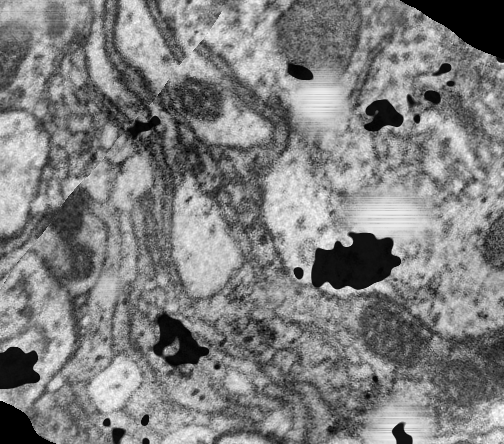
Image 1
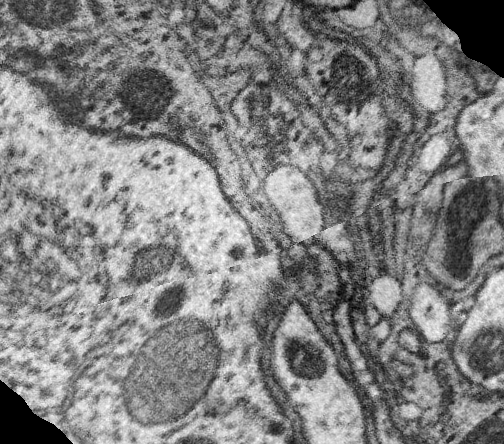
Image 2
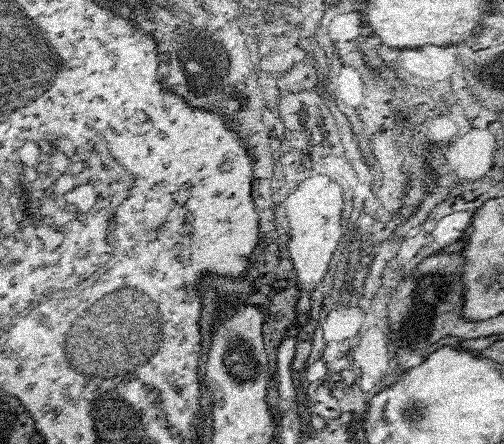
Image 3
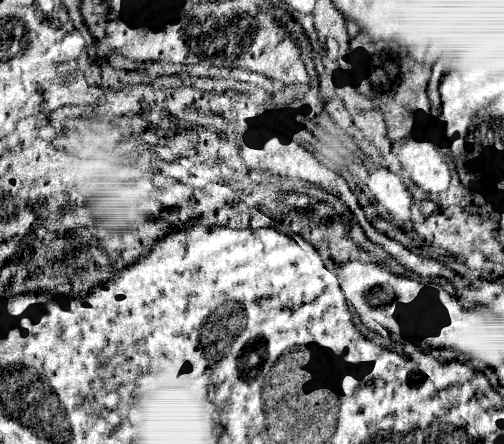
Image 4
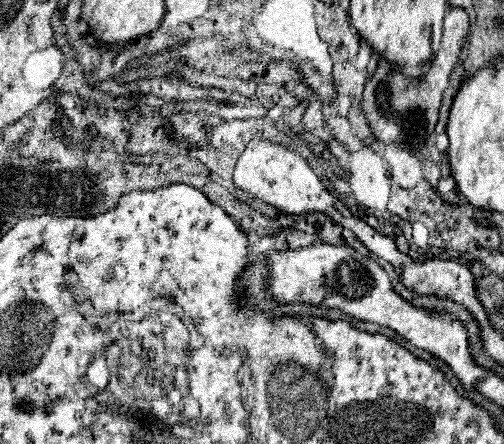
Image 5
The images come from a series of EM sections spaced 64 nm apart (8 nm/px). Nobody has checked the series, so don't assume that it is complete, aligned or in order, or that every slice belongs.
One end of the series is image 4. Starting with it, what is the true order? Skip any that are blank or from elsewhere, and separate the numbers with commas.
4, 2, 3, 1, 5

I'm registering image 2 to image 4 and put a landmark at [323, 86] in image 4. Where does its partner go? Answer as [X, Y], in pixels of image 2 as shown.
[391, 183]

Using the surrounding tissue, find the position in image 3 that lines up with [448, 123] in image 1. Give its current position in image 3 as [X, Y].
[47, 203]

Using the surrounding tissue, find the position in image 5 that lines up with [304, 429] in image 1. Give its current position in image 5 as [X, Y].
[91, 63]

